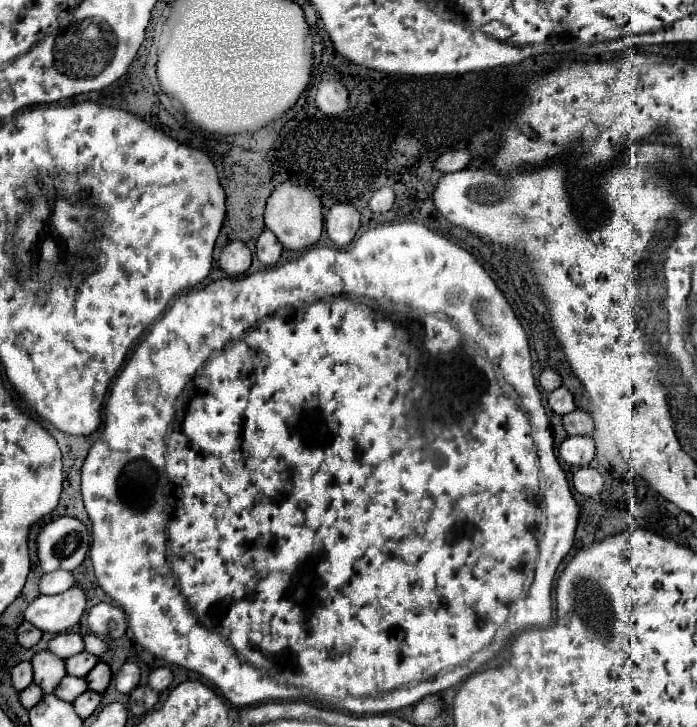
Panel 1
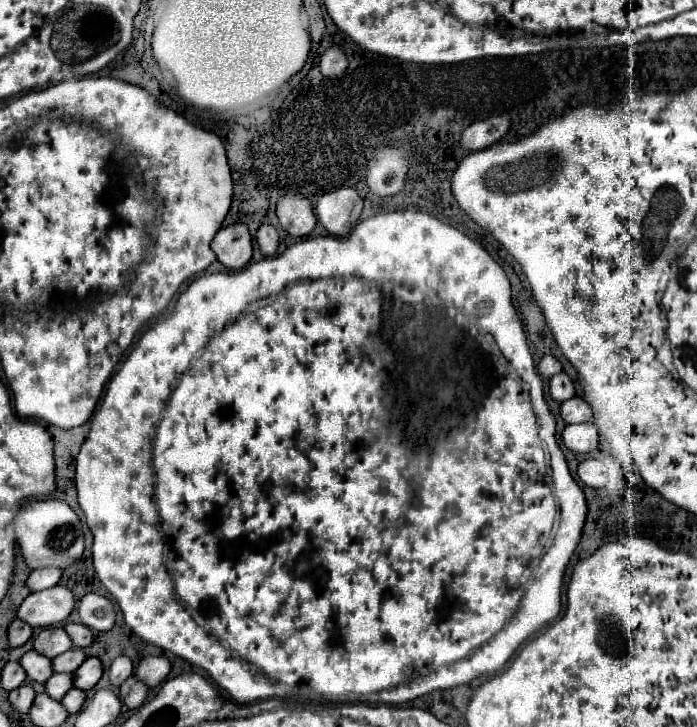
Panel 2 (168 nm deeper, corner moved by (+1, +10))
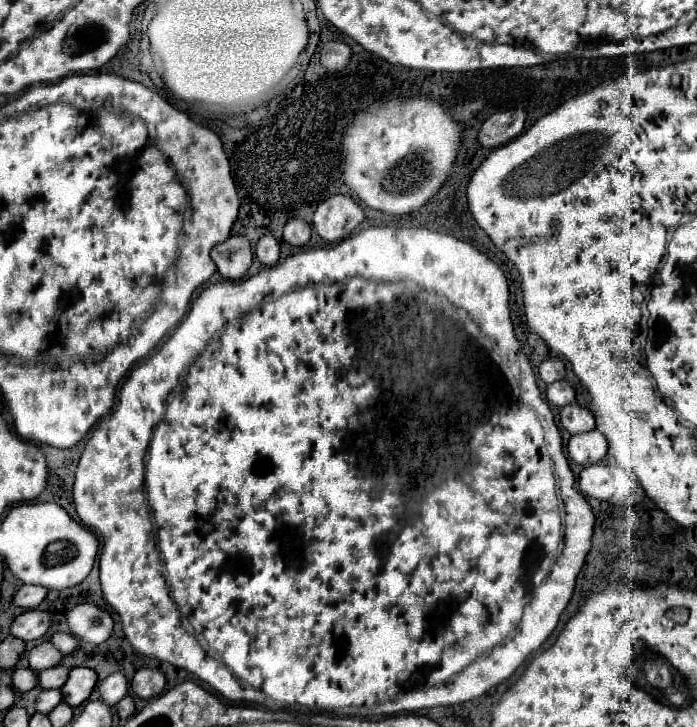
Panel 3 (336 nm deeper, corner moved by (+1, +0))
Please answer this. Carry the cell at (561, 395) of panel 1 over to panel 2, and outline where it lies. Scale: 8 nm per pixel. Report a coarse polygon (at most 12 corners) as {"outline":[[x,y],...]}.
{"outline":[[566,372],[550,378],[550,396],[556,402],[574,396],[574,384]]}

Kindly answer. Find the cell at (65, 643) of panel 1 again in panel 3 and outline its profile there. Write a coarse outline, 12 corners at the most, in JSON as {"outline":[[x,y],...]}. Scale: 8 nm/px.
{"outline":[[50,642],[34,646],[30,668],[40,672],[62,662],[62,652]]}

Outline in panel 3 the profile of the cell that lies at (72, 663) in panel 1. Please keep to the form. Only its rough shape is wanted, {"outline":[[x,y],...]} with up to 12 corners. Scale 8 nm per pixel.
{"outline":[[68,666],[46,668],[38,674],[42,688],[62,688]]}

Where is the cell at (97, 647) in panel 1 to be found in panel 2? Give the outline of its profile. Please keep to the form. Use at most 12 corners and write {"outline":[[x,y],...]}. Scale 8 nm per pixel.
{"outline":[[64,624],[76,648],[92,642],[92,632],[84,624]]}

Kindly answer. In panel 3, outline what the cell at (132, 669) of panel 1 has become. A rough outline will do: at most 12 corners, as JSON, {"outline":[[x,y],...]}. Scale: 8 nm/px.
{"outline":[[114,672],[98,684],[100,698],[114,706],[128,694],[128,678]]}

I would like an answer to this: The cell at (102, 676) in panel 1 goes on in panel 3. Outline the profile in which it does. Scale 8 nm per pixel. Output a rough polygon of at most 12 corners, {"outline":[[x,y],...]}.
{"outline":[[72,668],[62,700],[72,708],[88,700],[98,674]]}

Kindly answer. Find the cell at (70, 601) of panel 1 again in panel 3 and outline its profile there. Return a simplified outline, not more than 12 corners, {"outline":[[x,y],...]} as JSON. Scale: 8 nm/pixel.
{"outline":[[28,610],[12,622],[10,634],[30,642],[44,638],[50,612]]}

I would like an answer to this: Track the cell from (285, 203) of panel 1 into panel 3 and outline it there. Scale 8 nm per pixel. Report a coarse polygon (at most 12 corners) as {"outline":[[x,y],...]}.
{"outline":[[300,218],[284,226],[284,240],[292,246],[304,246],[312,228]]}

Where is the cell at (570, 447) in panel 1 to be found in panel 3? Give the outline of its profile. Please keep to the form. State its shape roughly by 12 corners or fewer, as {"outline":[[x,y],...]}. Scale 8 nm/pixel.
{"outline":[[598,430],[574,434],[568,454],[576,464],[594,464],[606,454]]}

